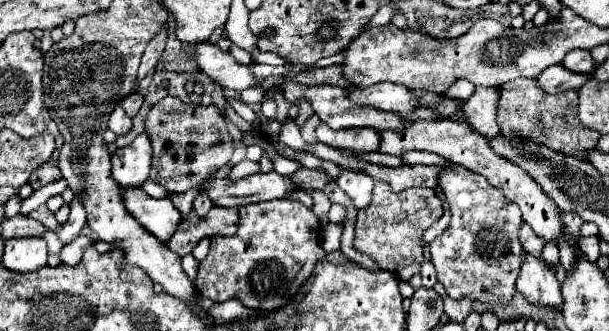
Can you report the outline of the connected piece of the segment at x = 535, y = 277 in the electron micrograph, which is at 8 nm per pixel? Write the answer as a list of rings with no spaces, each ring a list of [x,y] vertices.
[[[530,252],[522,256],[522,268],[518,272],[516,290],[524,294],[530,302],[536,302],[540,306],[562,306],[560,284],[556,280],[556,274],[544,260]]]

